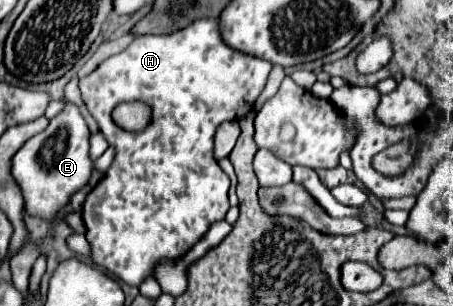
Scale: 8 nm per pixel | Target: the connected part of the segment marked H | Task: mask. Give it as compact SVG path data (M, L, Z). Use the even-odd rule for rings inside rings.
M201 19L201 21L197 21L197 23L191 23L189 27L185 27L185 29L181 29L181 31L177 31L177 33L171 33L171 35L145 35L145 37L137 37L137 39L133 39L133 43L125 49L125 51L121 51L121 53L117 53L117 55L113 55L113 57L109 57L109 59L105 59L103 63L101 63L101 67L97 67L93 73L89 73L87 77L83 77L83 79L79 79L79 89L81 89L81 97L83 97L83 101L85 101L85 105L87 105L87 109L89 109L89 113L93 115L93 119L97 121L97 125L99 125L99 131L103 131L103 137L107 139L107 143L109 145L113 145L115 147L115 159L113 159L113 163L111 163L111 167L107 169L107 173L105 173L105 177L95 185L95 189L87 195L87 199L85 199L85 205L83 205L83 221L85 221L85 227L87 227L87 241L89 241L89 245L91 245L91 261L93 263L97 263L97 265L101 265L101 267L105 267L105 269L109 269L113 275L117 275L123 283L127 283L127 285L141 285L149 275L153 275L155 273L155 267L161 263L161 261L175 261L175 259L179 259L179 257L183 257L205 233L207 233L207 229L215 223L215 221L223 221L225 219L225 215L227 215L227 211L229 211L229 199L227 199L227 191L229 191L229 177L221 171L221 167L219 167L219 163L215 161L215 157L213 157L213 135L215 135L215 129L223 123L223 121L235 121L235 119L241 119L241 117L245 117L251 109L253 109L253 103L257 101L257 97L261 95L261 91L263 91L263 87L265 87L265 83L267 83L267 75L269 75L269 71L271 71L271 63L269 61L265 61L265 59L259 59L259 57L253 57L253 55L245 55L245 53L241 53L241 51L235 51L235 49L231 49L231 47L227 47L225 43L223 43L223 39L221 39L221 35L219 35L219 27L217 27L217 19ZM125 101L145 101L145 103L149 103L151 107L153 107L153 119L151 119L151 125L145 129L145 131L135 131L135 133L129 133L129 131L123 131L123 129L117 129L117 125L113 123L113 119L111 119L111 111L115 109L115 105L119 105L119 103L125 103Z

